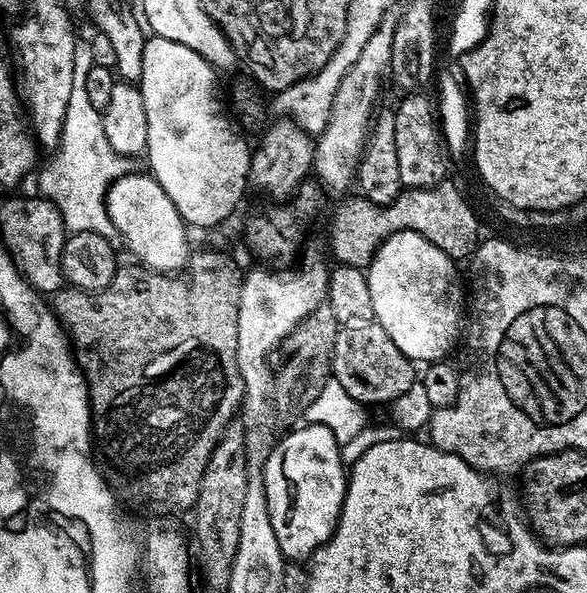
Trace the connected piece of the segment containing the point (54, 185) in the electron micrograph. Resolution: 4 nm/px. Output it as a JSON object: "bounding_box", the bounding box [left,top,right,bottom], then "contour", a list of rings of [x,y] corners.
{"bounding_box":[41,42,132,241],"contour":[[[75,42],[72,94],[68,100],[68,113],[64,113],[64,129],[53,152],[54,164],[42,179],[41,194],[58,208],[67,232],[96,233],[114,241],[119,238],[119,233],[106,212],[106,192],[120,176],[131,174],[132,167],[127,156],[116,153],[116,149],[108,145],[108,137],[104,137],[102,112],[94,109],[88,101],[85,75],[93,66],[89,42]]]}

